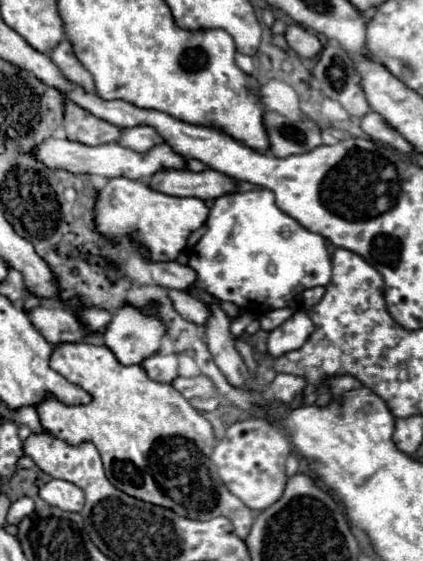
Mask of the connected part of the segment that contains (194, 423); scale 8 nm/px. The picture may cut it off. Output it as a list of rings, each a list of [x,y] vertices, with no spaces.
[[[65,343],[51,355],[51,367],[55,371],[65,373],[67,381],[83,387],[93,401],[89,405],[63,405],[53,397],[47,397],[39,407],[39,419],[41,425],[51,431],[57,439],[67,439],[67,443],[85,443],[91,441],[105,465],[107,479],[123,493],[137,497],[145,503],[159,505],[165,509],[175,511],[181,517],[187,519],[199,519],[207,521],[213,517],[227,517],[237,535],[245,539],[253,525],[253,511],[231,491],[227,491],[225,485],[221,485],[221,479],[211,469],[211,453],[215,447],[215,435],[211,423],[189,405],[187,399],[183,399],[169,383],[155,383],[147,377],[141,365],[121,365],[115,355],[105,345],[91,345],[91,343]]]

